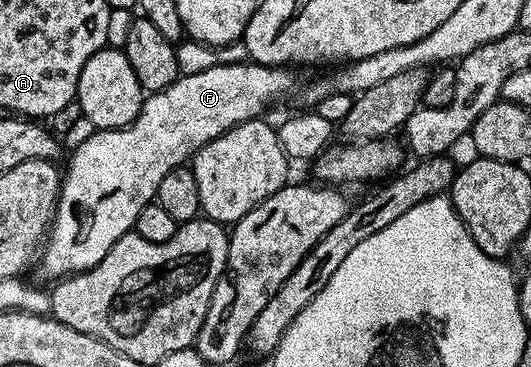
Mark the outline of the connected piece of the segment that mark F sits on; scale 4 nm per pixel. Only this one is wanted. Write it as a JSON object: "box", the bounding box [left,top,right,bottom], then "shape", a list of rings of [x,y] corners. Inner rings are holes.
{"box":[39,63,292,281],"shape":[[[220,63],[218,67],[203,69],[203,73],[181,75],[167,89],[154,91],[141,104],[139,117],[127,127],[114,131],[94,130],[83,145],[72,148],[69,168],[64,168],[61,192],[57,198],[57,211],[39,255],[39,267],[47,278],[60,281],[79,271],[90,271],[125,235],[136,228],[139,209],[157,198],[159,181],[171,173],[171,169],[182,166],[203,145],[215,141],[223,133],[245,123],[249,119],[262,118],[265,110],[276,99],[292,92],[292,70],[285,67],[264,67],[261,63]]]}

